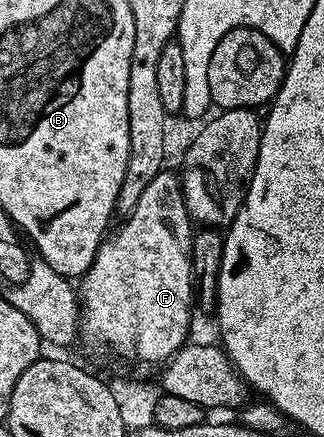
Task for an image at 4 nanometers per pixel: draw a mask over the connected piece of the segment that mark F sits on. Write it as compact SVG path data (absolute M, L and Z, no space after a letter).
M164 170L145 186L145 191L141 194L141 199L137 201L137 206L133 206L131 212L126 213L123 225L119 229L112 231L104 239L103 244L97 250L95 261L91 263L91 269L82 276L82 286L78 289L78 297L81 301L81 315L79 317L79 331L82 339L87 339L89 343L96 344L99 348L108 348L115 356L124 356L127 360L140 360L143 364L162 365L180 347L188 343L187 331L191 328L191 308L193 312L193 297L191 295L191 237L193 235L193 221L187 212L187 207L183 201L183 186L178 175L175 176L170 170Z

